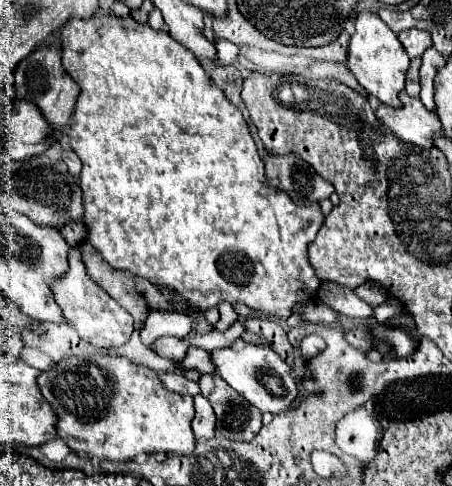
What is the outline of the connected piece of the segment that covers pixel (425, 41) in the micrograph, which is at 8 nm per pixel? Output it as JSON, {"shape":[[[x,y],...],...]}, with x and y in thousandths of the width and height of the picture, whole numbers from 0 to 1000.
{"shape":[[[918,60],[892,64],[892,68],[883,72],[883,84],[887,84],[887,93],[896,97],[896,105],[900,105],[900,113],[905,113],[909,121],[931,117],[931,109],[940,109],[940,101],[954,97],[954,76],[945,76],[945,68],[918,64]]]}

